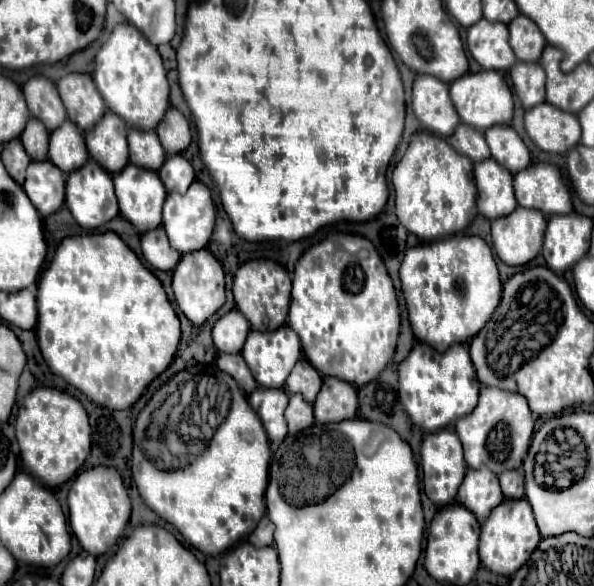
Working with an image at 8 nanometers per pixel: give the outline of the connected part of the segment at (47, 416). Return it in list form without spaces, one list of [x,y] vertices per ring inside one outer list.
[[[52,387],[30,391],[16,415],[16,439],[24,469],[44,487],[56,489],[66,483],[86,461],[90,453],[90,425],[82,403]]]

